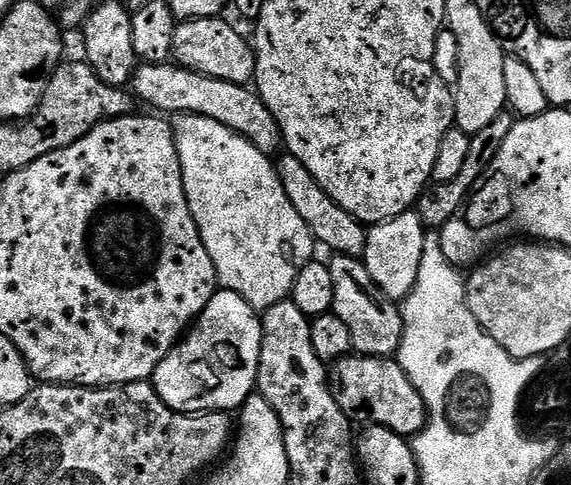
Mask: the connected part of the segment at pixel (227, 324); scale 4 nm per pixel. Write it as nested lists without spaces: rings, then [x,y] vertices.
[[[216,290],[209,306],[157,366],[153,377],[157,394],[178,412],[230,413],[242,408],[257,388],[262,341],[260,313],[241,294]]]

